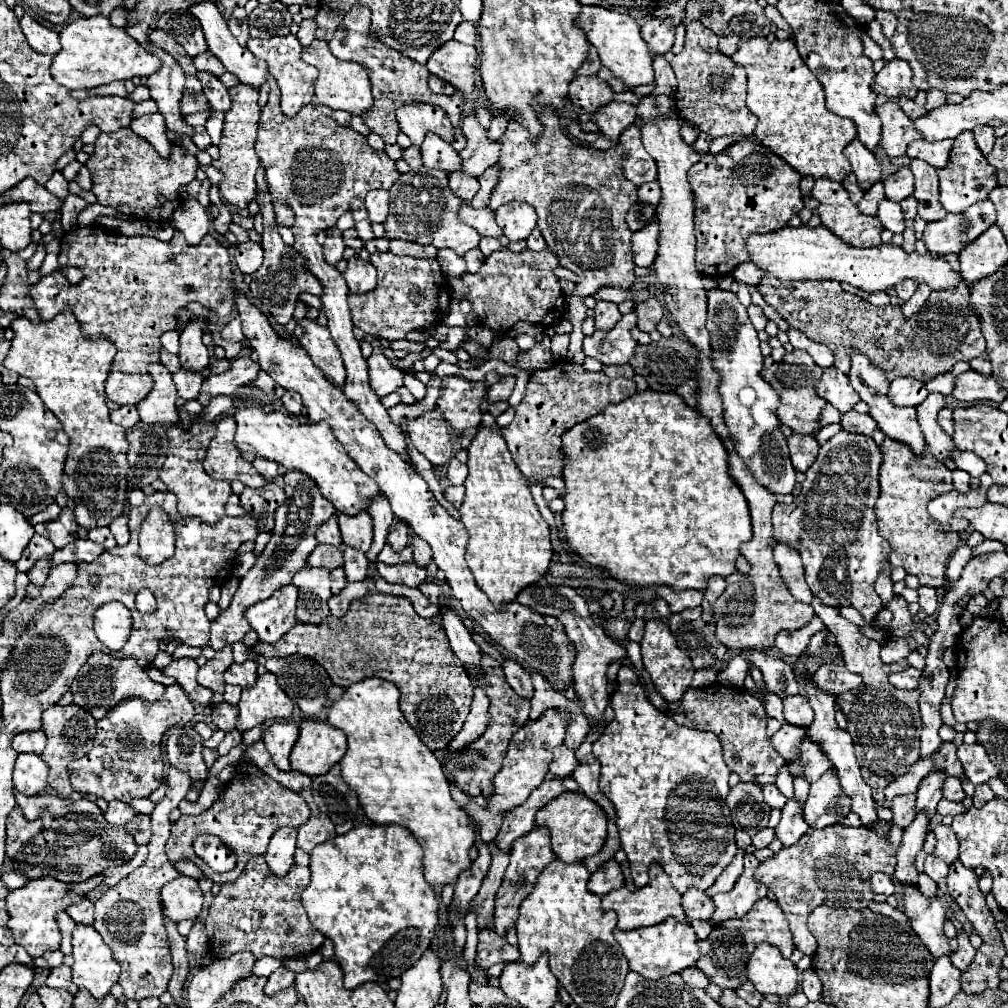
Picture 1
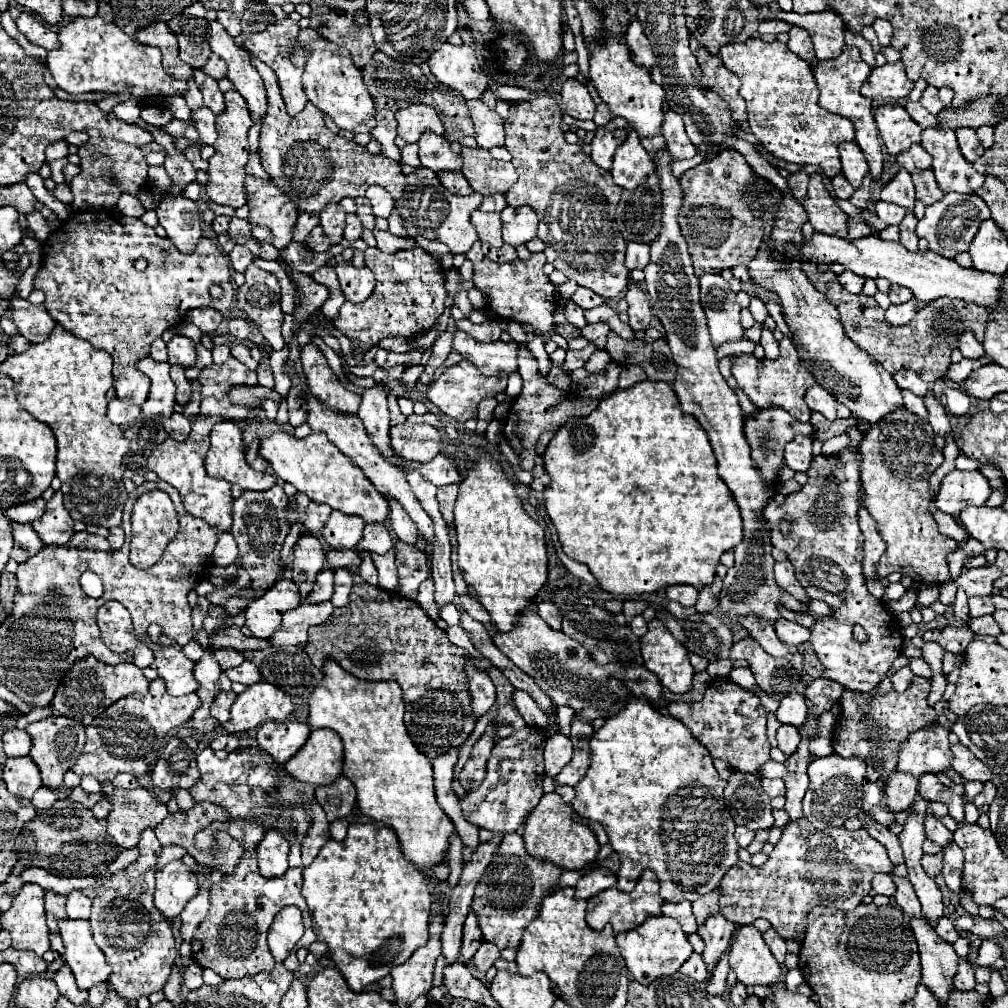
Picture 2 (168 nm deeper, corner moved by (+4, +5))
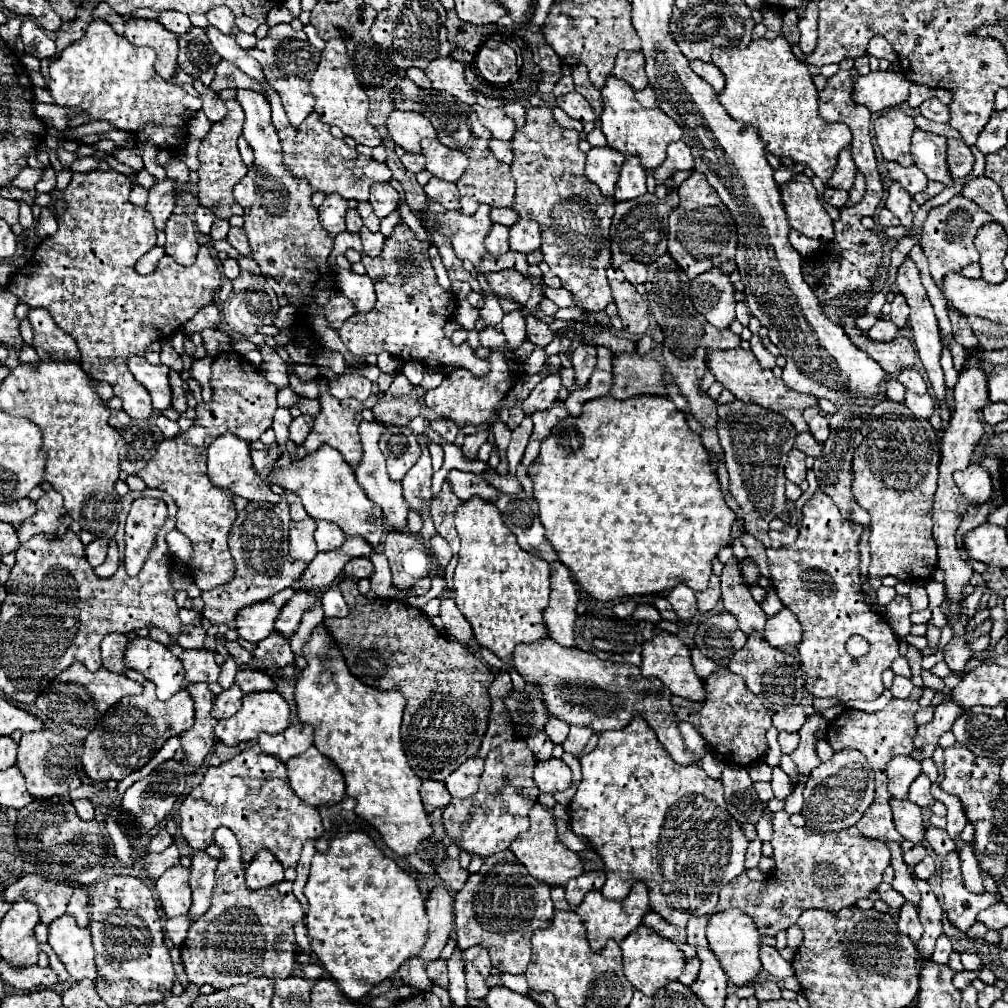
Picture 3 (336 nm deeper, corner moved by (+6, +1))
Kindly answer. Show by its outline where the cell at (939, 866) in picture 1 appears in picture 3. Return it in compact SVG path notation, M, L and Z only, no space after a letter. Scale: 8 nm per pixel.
M925 856L915 868L913 868L913 874L921 880L929 880L933 874L937 872L937 862L933 856Z

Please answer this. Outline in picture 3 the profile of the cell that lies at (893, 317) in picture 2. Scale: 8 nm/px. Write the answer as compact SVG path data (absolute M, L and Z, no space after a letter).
M879 318L875 322L875 326L871 330L867 330L869 338L873 340L879 340L879 342L885 342L885 340L893 340L897 334L899 334L899 326L893 324L889 318Z

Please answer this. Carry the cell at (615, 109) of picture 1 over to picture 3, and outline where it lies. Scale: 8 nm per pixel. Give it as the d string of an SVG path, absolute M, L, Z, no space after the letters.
M599 146L591 148L587 152L587 164L585 164L585 176L599 186L605 196L613 196L621 164L625 160L625 154L611 148L611 146Z

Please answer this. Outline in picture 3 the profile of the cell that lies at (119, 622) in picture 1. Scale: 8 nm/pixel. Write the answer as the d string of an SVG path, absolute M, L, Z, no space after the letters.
M111 632L105 634L101 640L101 658L103 666L109 668L111 672L127 672L129 668L125 666L125 650L129 646L129 638L121 632Z

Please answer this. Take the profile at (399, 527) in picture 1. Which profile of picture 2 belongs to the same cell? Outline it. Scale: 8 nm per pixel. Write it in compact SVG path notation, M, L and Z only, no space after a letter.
M367 524L363 530L363 538L357 544L357 550L385 554L393 548L393 534L385 528L385 524Z

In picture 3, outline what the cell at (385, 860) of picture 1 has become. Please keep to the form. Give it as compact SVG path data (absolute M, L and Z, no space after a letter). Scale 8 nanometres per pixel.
M365 832L339 834L331 840L327 852L317 852L313 856L309 880L303 892L309 902L305 926L309 932L311 948L321 960L321 966L353 1000L363 998L373 986L391 978L403 962L421 952L427 940L425 900L417 880L401 870L395 860L387 858Z

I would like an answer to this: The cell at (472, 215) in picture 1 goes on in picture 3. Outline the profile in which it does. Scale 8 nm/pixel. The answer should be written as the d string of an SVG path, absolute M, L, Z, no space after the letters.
M493 222L491 228L489 228L489 234L485 236L485 248L495 254L495 256L501 256L509 250L509 234L507 234L507 228L503 228L501 224Z

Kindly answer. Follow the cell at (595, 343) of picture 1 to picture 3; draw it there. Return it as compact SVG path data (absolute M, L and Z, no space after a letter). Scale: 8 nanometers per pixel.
M561 370L555 374L549 374L543 382L535 386L535 390L529 394L529 398L523 400L523 410L525 414L533 414L537 410L547 410L555 402L559 390L561 390Z

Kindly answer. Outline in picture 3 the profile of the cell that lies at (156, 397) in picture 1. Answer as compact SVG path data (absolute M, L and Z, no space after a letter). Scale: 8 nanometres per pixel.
M131 356L127 360L127 366L131 374L137 378L137 382L141 382L149 390L151 400L153 400L153 410L161 412L161 410L171 408L169 368L165 368L163 364L153 366L145 358L139 358L139 356Z

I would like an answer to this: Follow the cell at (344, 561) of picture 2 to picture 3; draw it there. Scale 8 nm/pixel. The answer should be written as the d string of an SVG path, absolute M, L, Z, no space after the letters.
M353 558L345 564L343 572L357 578L357 580L359 578L369 578L373 574L373 564L371 564L369 558Z

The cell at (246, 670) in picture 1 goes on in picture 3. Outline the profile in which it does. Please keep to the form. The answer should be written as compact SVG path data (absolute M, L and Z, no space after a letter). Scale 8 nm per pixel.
M239 670L235 676L237 686L249 694L249 692L263 692L263 690L273 690L273 682L269 680L269 676L265 676L265 672L261 670Z

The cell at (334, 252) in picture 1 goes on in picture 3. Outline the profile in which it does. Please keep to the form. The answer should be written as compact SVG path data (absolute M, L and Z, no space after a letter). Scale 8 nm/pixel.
M337 194L325 196L323 204L319 206L319 218L323 228L331 236L337 236L339 232L345 230L345 212L347 212L347 200L343 200Z

